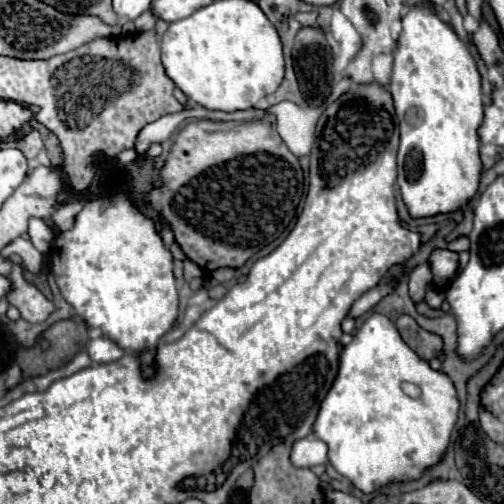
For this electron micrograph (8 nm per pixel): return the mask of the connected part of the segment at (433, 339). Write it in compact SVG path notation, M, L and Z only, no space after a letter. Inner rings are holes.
M402 315L396 321L396 327L398 327L402 339L408 343L408 347L412 351L416 351L422 359L430 361L432 357L438 357L438 353L442 351L442 339L434 333L424 331L422 327L418 327L418 323L412 317Z

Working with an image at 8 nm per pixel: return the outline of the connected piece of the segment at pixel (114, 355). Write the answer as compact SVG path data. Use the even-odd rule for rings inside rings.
M98 337L88 343L88 353L94 363L112 363L124 355L124 349L120 349L120 345L108 337Z

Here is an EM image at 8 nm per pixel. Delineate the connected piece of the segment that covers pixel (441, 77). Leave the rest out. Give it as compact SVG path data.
M428 3L414 5L406 13L406 17L402 17L402 27L404 29L398 37L398 49L394 53L394 67L390 79L390 93L394 99L400 127L396 183L412 219L436 217L440 213L456 213L462 211L476 197L480 187L482 143L478 129L484 121L482 77L468 45L460 41L460 37L446 21L430 13Z

